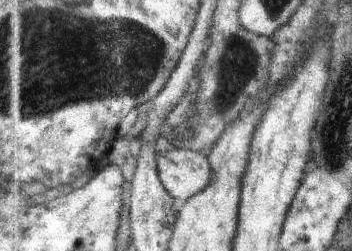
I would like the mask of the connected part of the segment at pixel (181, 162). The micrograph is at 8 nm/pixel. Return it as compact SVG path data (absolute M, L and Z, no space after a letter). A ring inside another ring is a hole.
M176 144L165 152L157 152L157 169L168 192L176 200L189 201L198 193L203 193L215 178L215 170L209 156L205 156L200 151L184 149Z

